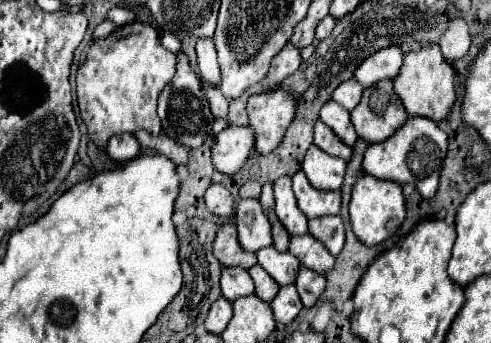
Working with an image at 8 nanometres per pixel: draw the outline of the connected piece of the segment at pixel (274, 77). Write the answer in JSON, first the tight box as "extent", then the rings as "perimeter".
{"extent":[267,45,301,89],"perimeter":[[[285,45],[271,61],[271,69],[267,73],[267,87],[275,89],[285,77],[289,77],[293,71],[299,69],[301,65],[301,51],[293,45]]]}

